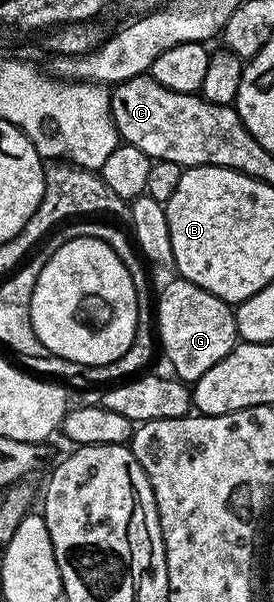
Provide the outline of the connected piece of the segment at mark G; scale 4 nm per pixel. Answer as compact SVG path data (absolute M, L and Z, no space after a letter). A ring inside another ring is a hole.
M174 276L156 298L156 334L160 339L160 350L172 360L175 375L182 382L193 384L198 381L212 364L224 360L239 341L235 311L231 303L212 296L204 288L192 284L186 278Z

